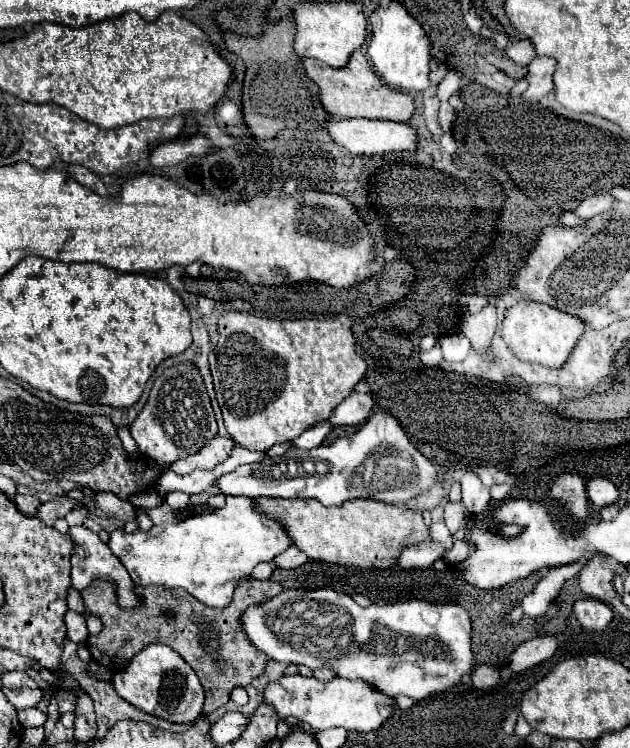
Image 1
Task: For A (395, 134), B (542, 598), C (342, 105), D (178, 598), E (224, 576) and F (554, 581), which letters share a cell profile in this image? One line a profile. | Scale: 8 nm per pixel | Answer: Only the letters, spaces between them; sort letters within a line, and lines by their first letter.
A
B F
C
D
E

